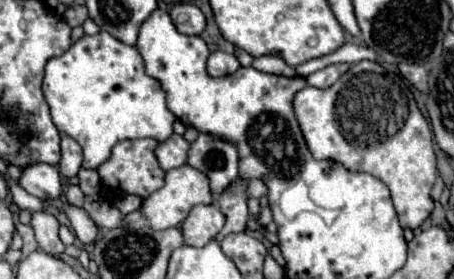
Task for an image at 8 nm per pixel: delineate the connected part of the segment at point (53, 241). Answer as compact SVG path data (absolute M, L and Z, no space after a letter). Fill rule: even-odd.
M45 211L33 213L31 227L35 231L35 237L37 237L39 247L45 253L59 257L65 251L65 245L59 239L59 221L51 213L45 213Z

